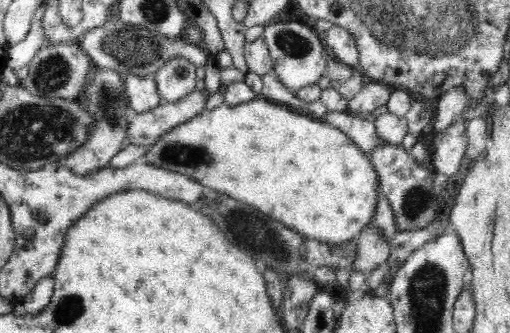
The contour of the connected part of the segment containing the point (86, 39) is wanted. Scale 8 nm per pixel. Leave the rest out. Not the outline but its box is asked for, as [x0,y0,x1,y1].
[78,16,211,75]

